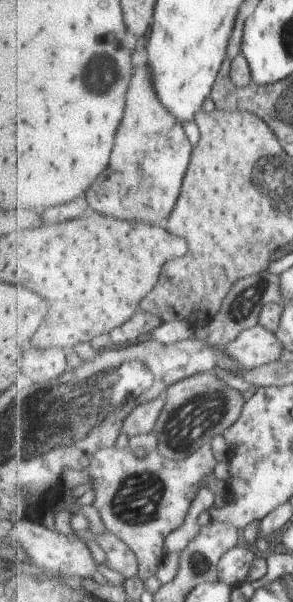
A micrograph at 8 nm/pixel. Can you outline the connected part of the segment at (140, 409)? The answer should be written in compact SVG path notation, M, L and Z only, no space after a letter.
M160 396L157 399L141 403L136 407L128 420L125 420L125 428L123 428L123 433L127 436L139 436L141 434L147 434L148 432L153 432L157 420L163 408L165 408L165 397Z

